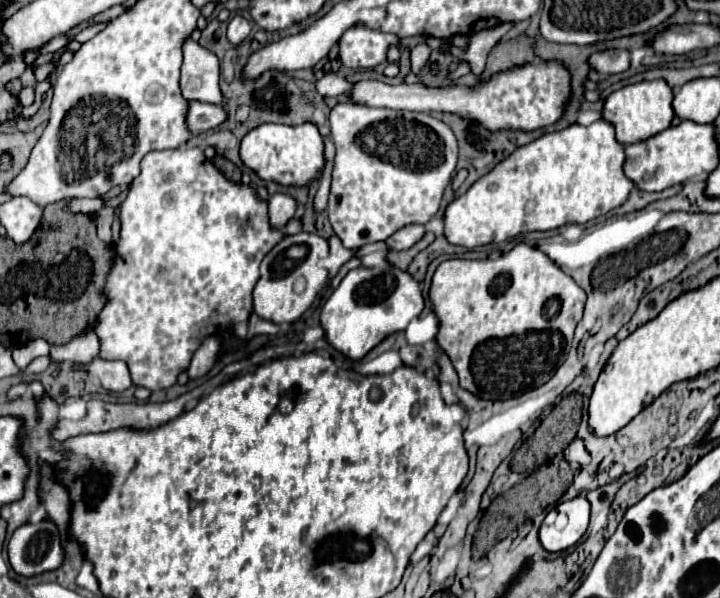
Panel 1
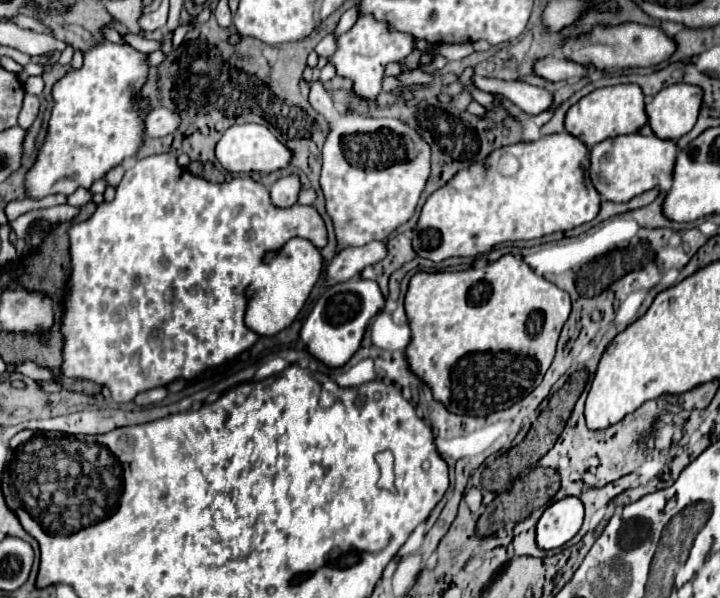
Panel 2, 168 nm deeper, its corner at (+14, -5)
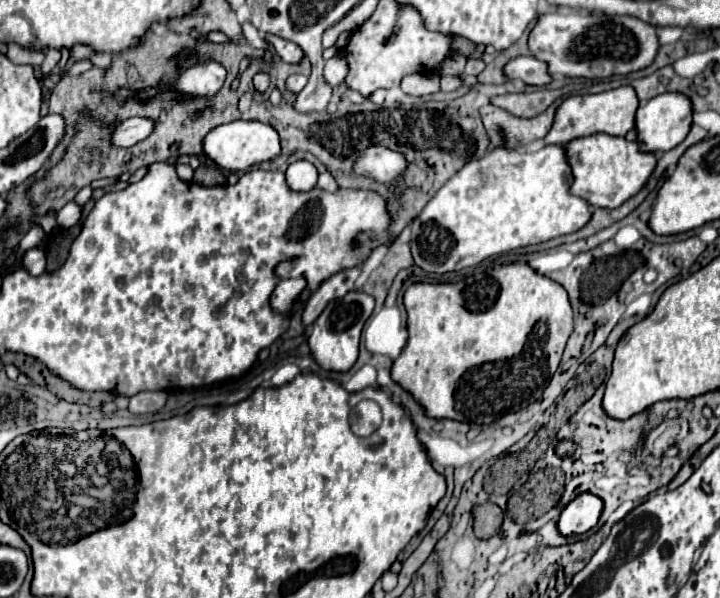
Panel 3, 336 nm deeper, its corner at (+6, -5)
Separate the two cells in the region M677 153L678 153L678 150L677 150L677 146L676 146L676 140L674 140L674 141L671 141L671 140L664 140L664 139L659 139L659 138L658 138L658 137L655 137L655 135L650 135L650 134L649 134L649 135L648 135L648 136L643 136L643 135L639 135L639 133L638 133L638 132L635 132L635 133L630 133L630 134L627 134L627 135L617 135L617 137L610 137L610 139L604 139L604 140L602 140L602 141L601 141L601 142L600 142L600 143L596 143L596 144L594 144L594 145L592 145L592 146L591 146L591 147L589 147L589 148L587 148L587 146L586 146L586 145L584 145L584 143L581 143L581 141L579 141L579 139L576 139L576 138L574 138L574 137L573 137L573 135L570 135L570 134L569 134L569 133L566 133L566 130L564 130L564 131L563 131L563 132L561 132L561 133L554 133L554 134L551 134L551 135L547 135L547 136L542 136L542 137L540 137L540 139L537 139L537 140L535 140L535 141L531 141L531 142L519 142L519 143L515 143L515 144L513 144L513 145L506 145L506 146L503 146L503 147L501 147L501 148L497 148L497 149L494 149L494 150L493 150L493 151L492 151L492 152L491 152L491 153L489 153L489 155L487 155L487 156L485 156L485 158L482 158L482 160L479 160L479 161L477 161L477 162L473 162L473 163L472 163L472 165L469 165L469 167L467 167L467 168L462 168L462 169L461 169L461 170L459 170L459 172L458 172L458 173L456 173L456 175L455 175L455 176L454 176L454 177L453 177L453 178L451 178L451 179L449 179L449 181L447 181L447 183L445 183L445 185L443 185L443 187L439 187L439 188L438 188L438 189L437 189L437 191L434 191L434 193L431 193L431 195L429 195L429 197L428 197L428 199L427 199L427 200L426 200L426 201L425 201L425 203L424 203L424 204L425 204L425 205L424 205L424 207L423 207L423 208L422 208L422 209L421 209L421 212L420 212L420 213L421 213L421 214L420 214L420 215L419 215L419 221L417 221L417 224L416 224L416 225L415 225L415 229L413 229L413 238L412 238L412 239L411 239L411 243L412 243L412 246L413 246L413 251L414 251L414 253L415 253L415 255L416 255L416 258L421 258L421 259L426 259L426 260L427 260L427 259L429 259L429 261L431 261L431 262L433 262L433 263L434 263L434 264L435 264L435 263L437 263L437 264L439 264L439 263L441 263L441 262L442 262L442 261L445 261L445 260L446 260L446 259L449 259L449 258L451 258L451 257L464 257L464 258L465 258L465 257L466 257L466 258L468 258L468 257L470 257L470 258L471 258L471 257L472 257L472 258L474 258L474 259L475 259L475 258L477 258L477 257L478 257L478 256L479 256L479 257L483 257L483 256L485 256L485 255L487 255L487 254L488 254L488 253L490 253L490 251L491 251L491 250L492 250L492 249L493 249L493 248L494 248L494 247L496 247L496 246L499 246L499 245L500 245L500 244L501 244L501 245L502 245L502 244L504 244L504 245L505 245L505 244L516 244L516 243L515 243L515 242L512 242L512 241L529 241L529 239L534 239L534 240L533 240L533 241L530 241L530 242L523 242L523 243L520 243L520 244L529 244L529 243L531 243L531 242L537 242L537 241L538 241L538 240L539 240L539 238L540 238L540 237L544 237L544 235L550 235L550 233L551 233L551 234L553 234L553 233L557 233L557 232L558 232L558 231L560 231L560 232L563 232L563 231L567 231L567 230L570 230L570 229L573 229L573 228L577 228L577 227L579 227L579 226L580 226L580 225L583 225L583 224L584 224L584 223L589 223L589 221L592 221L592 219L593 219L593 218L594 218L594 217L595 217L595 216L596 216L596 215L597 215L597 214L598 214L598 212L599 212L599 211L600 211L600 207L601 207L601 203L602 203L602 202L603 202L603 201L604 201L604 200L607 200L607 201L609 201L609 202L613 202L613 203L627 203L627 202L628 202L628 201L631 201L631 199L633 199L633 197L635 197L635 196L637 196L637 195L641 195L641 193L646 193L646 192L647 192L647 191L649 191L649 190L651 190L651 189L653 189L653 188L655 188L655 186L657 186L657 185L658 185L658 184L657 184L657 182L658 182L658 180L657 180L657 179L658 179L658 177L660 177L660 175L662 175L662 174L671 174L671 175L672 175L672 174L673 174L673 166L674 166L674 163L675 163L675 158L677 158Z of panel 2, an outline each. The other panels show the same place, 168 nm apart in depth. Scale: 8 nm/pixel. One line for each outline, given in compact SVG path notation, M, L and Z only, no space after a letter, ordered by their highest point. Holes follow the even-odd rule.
M564 130L564 131L563 131L563 132L561 132L561 133L554 133L554 134L551 134L551 135L547 135L547 136L542 136L542 137L540 137L540 139L537 139L537 140L535 140L535 141L531 141L531 142L519 142L519 143L515 143L515 144L513 144L513 145L506 145L506 146L503 146L503 147L501 147L501 148L497 148L497 149L494 149L494 150L493 150L493 151L492 151L492 152L491 152L491 153L489 153L489 155L487 155L487 156L485 156L485 158L482 158L482 160L479 160L479 161L477 161L477 162L473 162L473 163L472 163L472 165L469 165L469 167L467 167L467 168L462 168L462 169L461 169L461 170L459 170L459 172L458 172L458 173L456 173L456 175L455 175L455 176L454 176L454 177L453 177L453 178L451 178L451 179L449 179L449 181L447 181L447 183L445 183L445 185L443 185L443 187L439 187L439 188L438 188L438 189L437 189L437 191L434 191L434 193L431 193L431 195L429 195L429 197L428 197L428 199L427 199L427 200L426 200L426 201L425 201L425 203L424 203L424 204L425 204L425 205L424 205L424 207L423 207L423 208L422 208L422 209L421 209L421 212L420 212L420 213L421 213L421 214L420 214L420 215L419 215L419 221L417 221L417 224L416 224L416 225L415 225L415 229L413 229L413 238L412 238L412 239L411 239L411 243L412 243L412 246L413 246L413 251L414 251L414 253L415 253L415 255L416 255L416 258L421 258L421 259L426 259L426 260L427 260L427 259L429 259L429 261L431 261L431 262L433 262L433 263L434 263L434 264L435 264L435 263L437 263L437 264L439 264L439 263L441 263L441 262L442 262L442 261L445 261L445 260L446 260L446 259L449 259L449 258L451 258L451 257L464 257L464 258L465 258L465 257L466 257L466 258L468 258L468 257L470 257L470 258L471 258L471 257L472 257L472 258L474 258L474 259L475 259L475 258L477 258L477 257L478 257L478 256L479 256L479 257L483 257L483 256L485 256L485 255L487 255L487 254L488 254L488 253L490 253L490 251L491 251L491 250L492 250L492 249L493 249L493 248L494 248L494 247L496 247L496 246L499 246L499 245L500 245L500 244L501 244L501 245L502 245L502 244L504 244L504 245L505 245L505 244L516 244L516 243L515 243L515 242L512 242L512 241L529 241L529 239L534 239L534 240L533 240L533 241L530 241L530 242L523 242L523 243L520 243L520 244L529 244L529 243L531 243L531 242L537 242L537 241L538 241L538 240L539 240L539 238L540 238L540 237L544 237L544 235L550 235L550 233L551 233L551 234L553 234L553 233L557 233L557 232L558 232L558 231L560 231L560 232L563 232L563 231L567 231L567 230L570 230L570 229L573 229L573 228L577 228L577 227L579 227L579 226L580 226L580 225L583 225L583 224L584 224L584 223L589 223L589 221L592 221L592 219L593 219L593 218L594 218L594 217L595 217L595 216L596 216L596 215L597 215L597 214L598 214L598 212L599 212L599 211L600 211L600 207L601 207L601 203L602 203L602 202L603 202L603 200L602 200L602 197L601 197L601 195L599 195L599 194L598 194L598 193L597 193L597 190L594 190L594 187L592 187L592 185L589 185L589 182L588 182L588 178L587 178L587 169L588 169L588 167L589 167L589 149L588 149L588 148L587 148L587 146L586 146L586 145L584 145L584 143L581 143L581 141L579 141L579 139L576 139L576 138L574 138L574 137L573 137L573 135L570 135L570 134L569 134L569 133L566 133L566 130Z
M638 132L604 139L588 149L587 178L589 185L597 190L603 201L613 203L627 203L633 197L655 188L660 175L672 175L678 153L676 140L659 139L650 134L643 136Z

